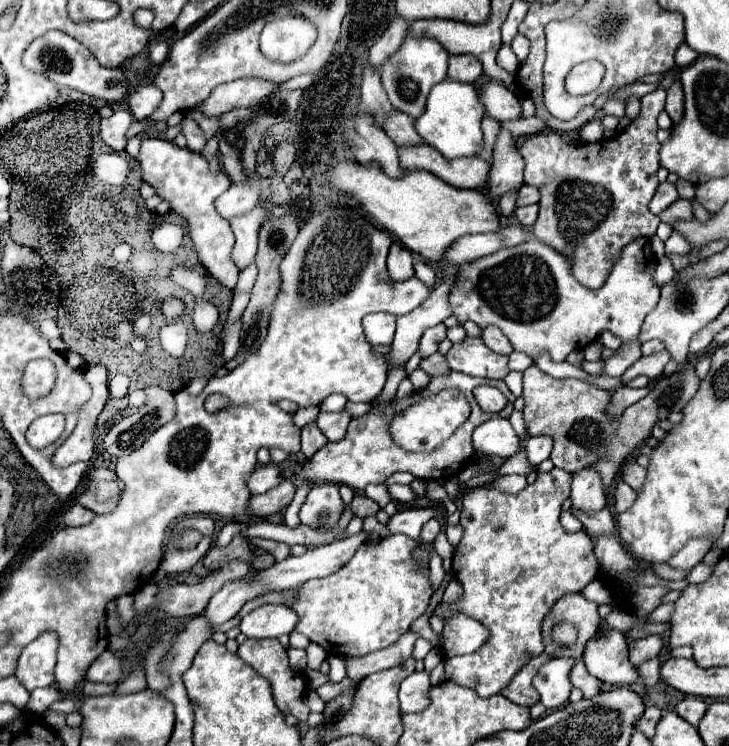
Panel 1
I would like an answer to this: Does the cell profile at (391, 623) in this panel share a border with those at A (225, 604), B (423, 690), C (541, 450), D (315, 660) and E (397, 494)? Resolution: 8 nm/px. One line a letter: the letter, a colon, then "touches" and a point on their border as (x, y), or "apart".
A: touches (336, 570)
B: apart
C: apart
D: touches (320, 646)
E: apart

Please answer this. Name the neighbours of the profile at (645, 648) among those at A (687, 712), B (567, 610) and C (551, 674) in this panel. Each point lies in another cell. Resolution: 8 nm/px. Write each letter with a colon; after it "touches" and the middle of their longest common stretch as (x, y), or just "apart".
A: apart
B: apart
C: apart

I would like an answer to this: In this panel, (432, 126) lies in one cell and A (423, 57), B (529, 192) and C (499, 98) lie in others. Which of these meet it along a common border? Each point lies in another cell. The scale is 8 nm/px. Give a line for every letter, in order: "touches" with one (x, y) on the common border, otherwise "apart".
A: touches (427, 97)
B: apart
C: touches (481, 102)

